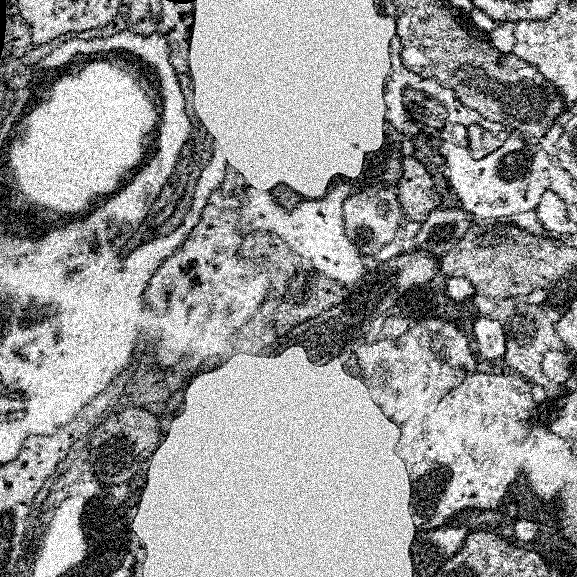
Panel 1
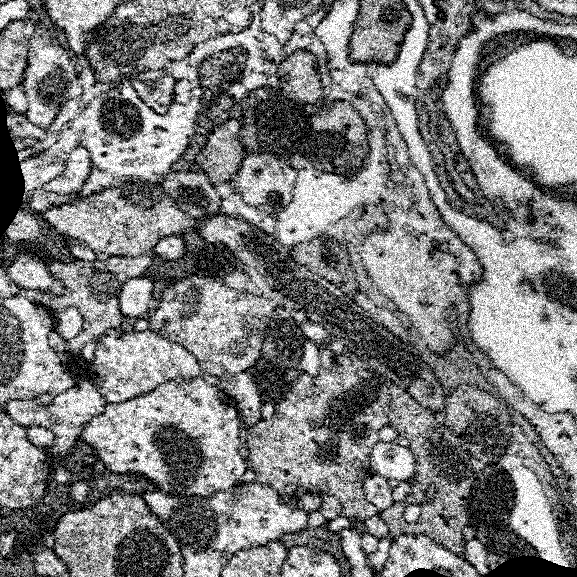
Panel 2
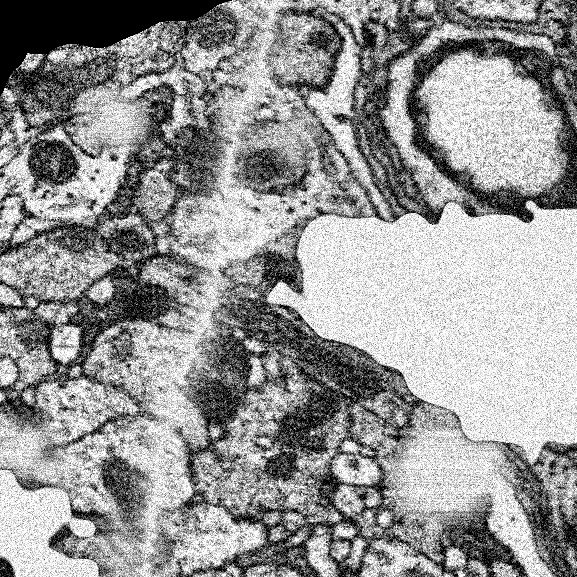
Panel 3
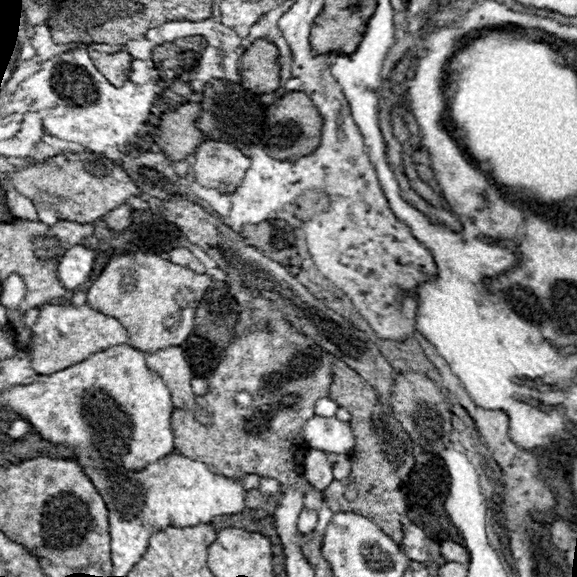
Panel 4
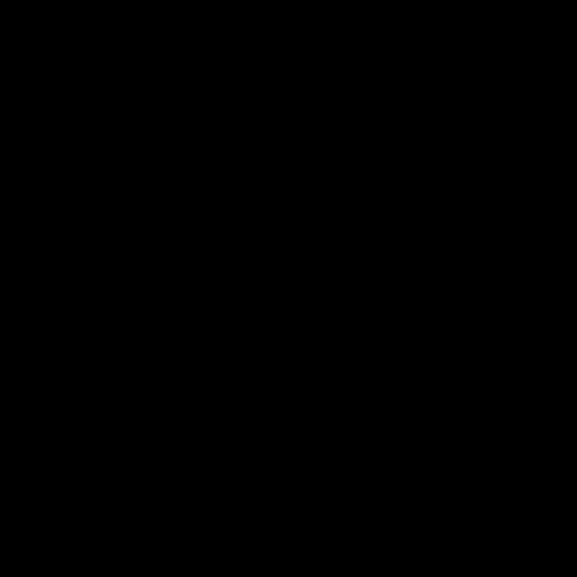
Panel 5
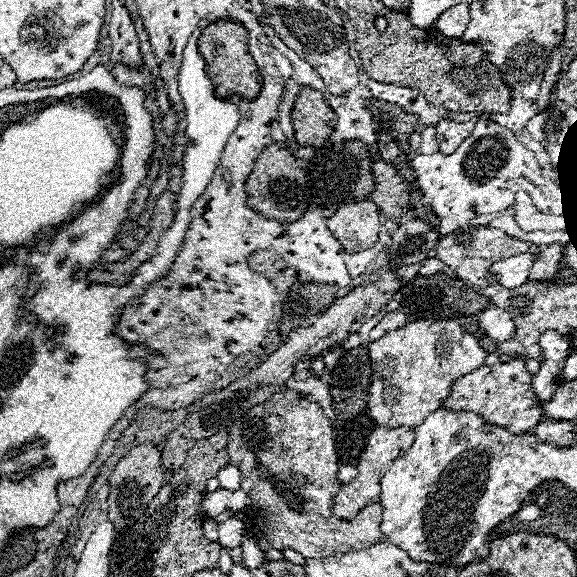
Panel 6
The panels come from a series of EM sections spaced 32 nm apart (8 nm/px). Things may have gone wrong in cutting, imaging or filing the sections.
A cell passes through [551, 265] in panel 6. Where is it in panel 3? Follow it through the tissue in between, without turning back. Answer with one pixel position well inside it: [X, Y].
[11, 299]

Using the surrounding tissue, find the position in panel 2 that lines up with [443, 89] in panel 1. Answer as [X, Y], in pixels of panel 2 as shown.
[205, 44]

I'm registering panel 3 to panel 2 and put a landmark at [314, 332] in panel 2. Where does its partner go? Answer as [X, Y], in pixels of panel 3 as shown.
[259, 351]

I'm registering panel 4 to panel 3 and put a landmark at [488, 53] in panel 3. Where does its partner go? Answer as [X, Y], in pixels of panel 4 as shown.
[530, 38]

